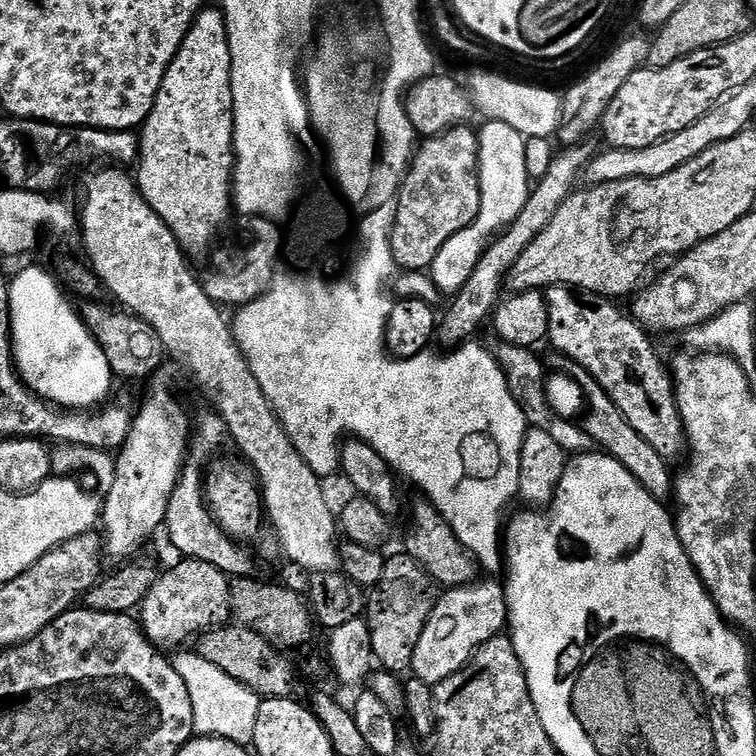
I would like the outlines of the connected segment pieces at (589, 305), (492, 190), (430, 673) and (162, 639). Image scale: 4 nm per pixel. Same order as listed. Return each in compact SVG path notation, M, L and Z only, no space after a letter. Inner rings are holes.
M566 284L547 289L546 295L550 314L547 343L553 344L555 351L569 362L582 366L582 370L586 370L586 374L590 374L594 382L606 390L610 402L622 410L626 422L630 422L630 426L634 426L634 430L638 430L638 434L642 434L642 438L646 438L646 442L658 450L662 459L669 462L675 462L679 456L681 459L686 452L684 423L676 405L676 389L672 377L652 345L653 337L625 309L624 312L620 309L615 299L597 296L595 292L582 292L579 288L570 288Z
M488 120L484 129L479 129L480 145L480 209L478 218L466 230L458 230L442 250L438 250L438 258L434 258L430 269L430 277L439 292L445 297L455 297L456 293L466 286L470 274L474 274L474 266L478 266L478 258L482 258L484 249L490 241L499 236L522 214L522 206L526 206L530 191L530 181L526 170L526 137L514 126L506 126L506 122Z
M484 578L488 580L481 579L479 582L473 582L467 586L461 586L458 588L448 588L447 591L437 599L436 605L434 606L434 610L430 614L430 618L426 622L426 630L422 630L422 638L418 638L418 646L414 646L414 658L412 659L412 666L410 669L411 675L416 675L418 679L421 680L422 683L428 684L427 686L435 686L437 684L441 684L443 680L446 678L450 678L457 672L459 668L464 668L468 664L468 660L471 656L475 654L484 645L486 642L490 642L495 636L501 635L505 631L506 625L508 623L508 600L504 597L504 584L498 582L495 584L495 579L492 578Z
M181 559L169 572L161 571L150 594L138 609L138 623L148 641L161 650L179 649L188 639L223 625L232 615L232 585L229 577L210 562Z

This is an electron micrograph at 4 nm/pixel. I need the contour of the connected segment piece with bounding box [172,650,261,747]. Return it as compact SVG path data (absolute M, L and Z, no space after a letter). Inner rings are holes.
M184 651L177 653L178 656L175 655L172 661L190 693L190 702L194 708L195 733L199 737L217 736L244 747L251 745L261 697L254 695L251 690L230 678L225 671L206 662L195 652Z

